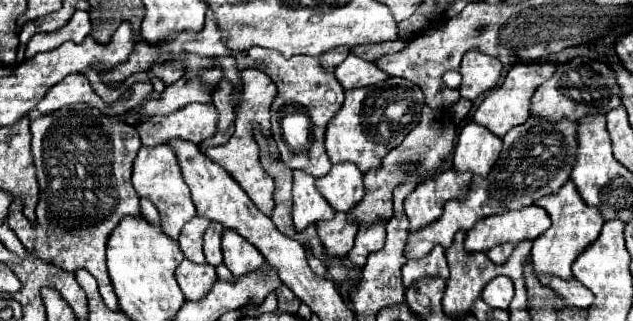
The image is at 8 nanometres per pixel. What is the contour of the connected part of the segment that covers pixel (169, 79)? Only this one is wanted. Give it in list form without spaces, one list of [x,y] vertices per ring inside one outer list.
[[[154,64],[152,66],[152,74],[158,76],[160,80],[164,80],[164,84],[174,84],[176,80],[180,80],[182,72],[180,72],[180,64]]]

